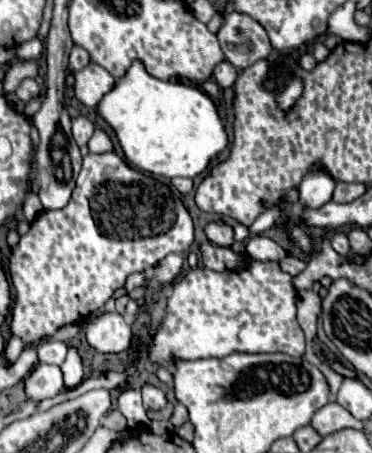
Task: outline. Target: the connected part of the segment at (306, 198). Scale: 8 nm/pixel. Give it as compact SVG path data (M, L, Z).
M316 163L302 179L298 191L300 191L300 203L304 207L322 207L324 203L330 201L332 191L334 191L334 177L320 165Z

